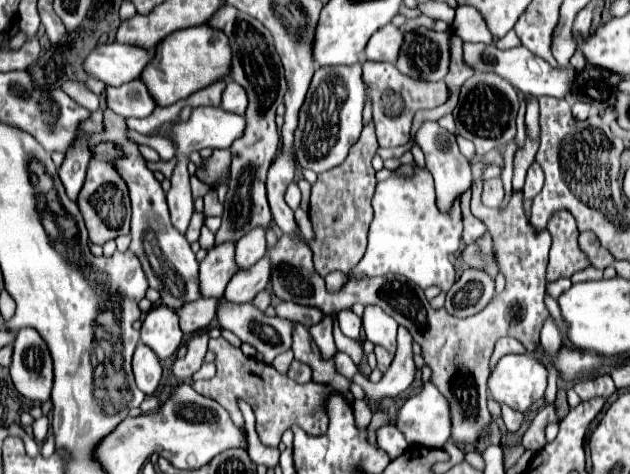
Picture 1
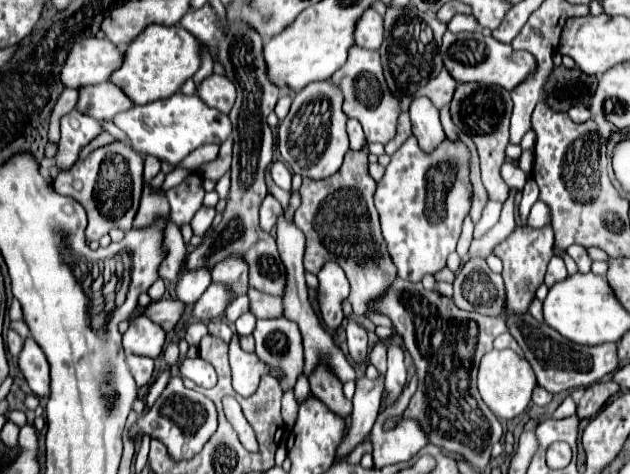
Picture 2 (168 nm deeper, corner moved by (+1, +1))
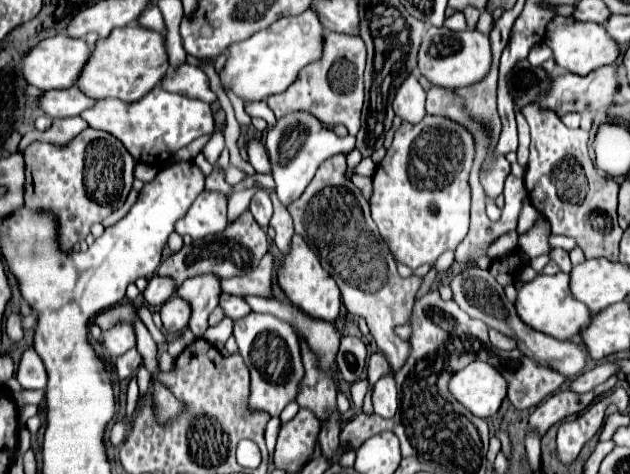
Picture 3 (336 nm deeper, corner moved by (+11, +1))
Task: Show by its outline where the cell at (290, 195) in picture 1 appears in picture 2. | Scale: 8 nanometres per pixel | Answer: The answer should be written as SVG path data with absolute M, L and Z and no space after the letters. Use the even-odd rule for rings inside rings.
M274 161L272 163L272 167L270 167L270 175L272 175L272 181L280 187L280 189L284 189L284 191L292 191L292 173L288 171L288 167L284 165L284 163L280 163L280 161Z

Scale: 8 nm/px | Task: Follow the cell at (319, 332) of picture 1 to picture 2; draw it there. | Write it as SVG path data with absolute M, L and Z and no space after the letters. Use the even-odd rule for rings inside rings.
M326 263L320 273L318 273L318 281L320 281L320 315L322 315L322 323L326 329L336 329L342 321L342 299L348 297L348 279L342 271L342 267L338 267L338 263Z

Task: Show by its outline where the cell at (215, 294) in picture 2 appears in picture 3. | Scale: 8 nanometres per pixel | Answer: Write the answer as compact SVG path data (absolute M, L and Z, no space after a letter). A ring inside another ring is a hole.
M172 297L172 299L168 299L168 303L164 303L160 307L160 317L162 317L162 325L168 333L180 333L182 329L188 327L190 305L180 297Z

